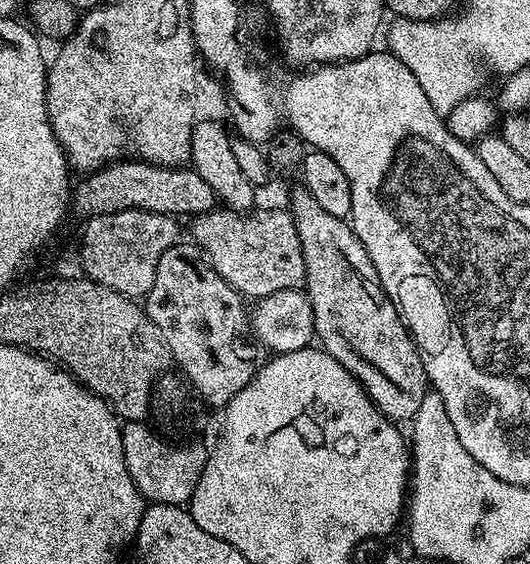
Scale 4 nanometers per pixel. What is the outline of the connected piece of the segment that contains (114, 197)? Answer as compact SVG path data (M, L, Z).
M124 158L98 168L72 190L71 205L81 218L116 213L122 209L144 209L150 213L171 216L197 216L219 205L218 193L192 168L166 168L134 158Z

